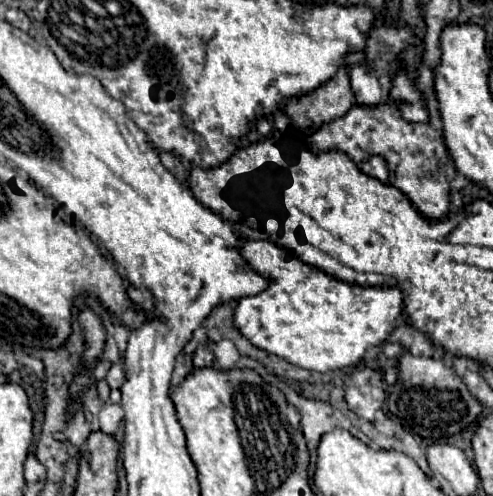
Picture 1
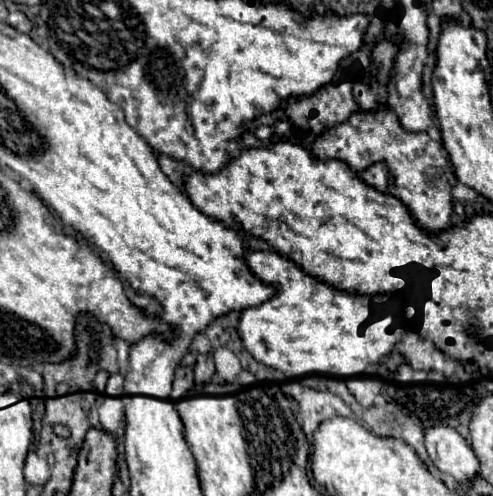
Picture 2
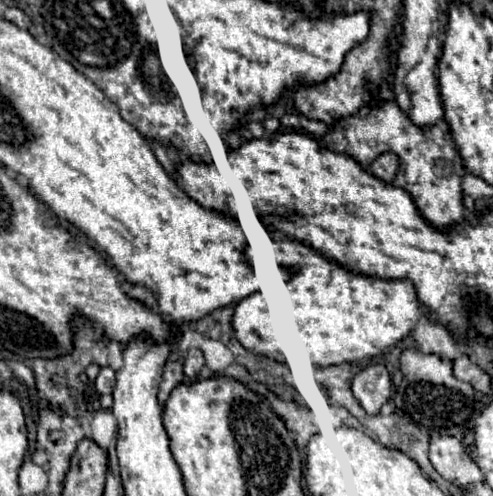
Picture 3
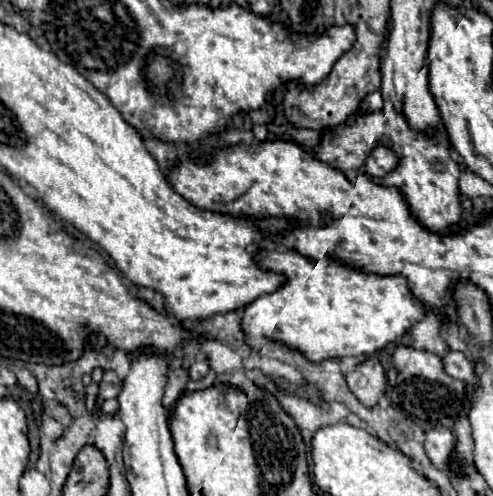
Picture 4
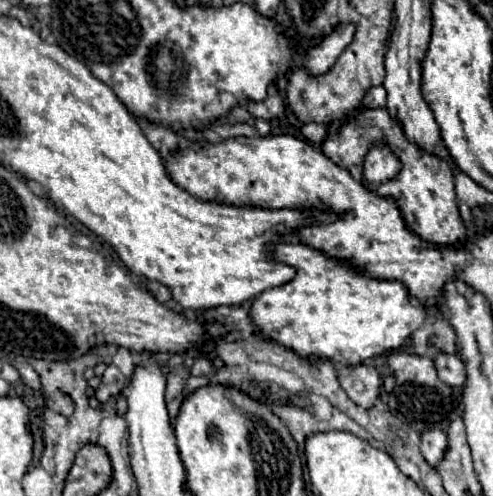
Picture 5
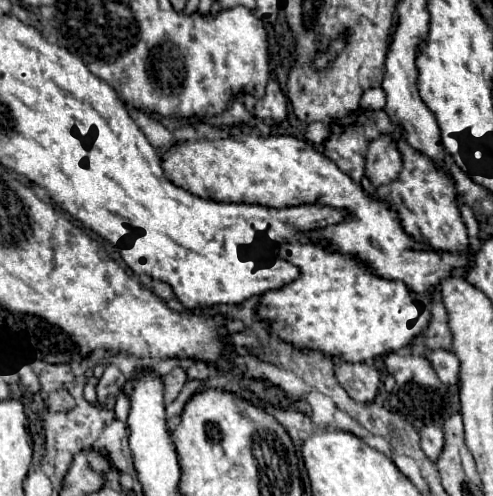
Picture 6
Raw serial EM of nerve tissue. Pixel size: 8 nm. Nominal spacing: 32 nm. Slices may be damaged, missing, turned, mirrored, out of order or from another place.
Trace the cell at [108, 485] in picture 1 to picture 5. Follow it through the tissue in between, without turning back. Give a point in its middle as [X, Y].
[91, 473]

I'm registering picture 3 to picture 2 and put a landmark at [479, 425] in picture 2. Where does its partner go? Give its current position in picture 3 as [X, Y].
[486, 438]

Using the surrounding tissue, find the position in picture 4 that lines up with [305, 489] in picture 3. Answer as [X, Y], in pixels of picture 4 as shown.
[314, 482]

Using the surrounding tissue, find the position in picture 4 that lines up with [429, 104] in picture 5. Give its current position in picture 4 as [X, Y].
[433, 98]

